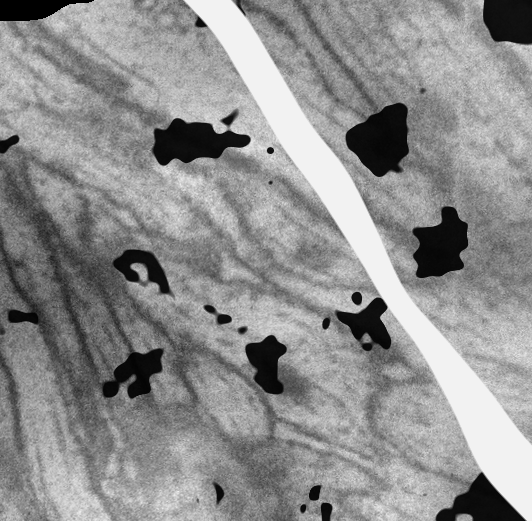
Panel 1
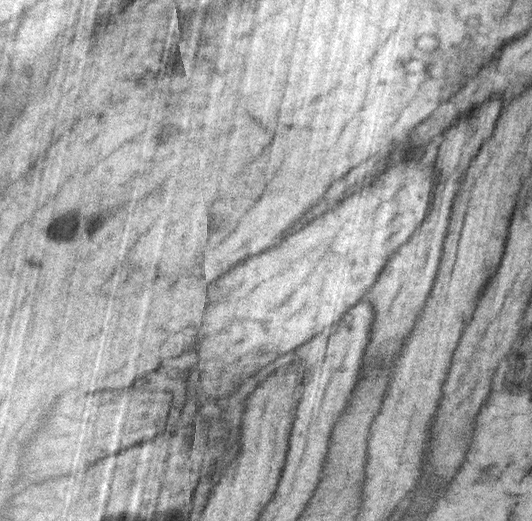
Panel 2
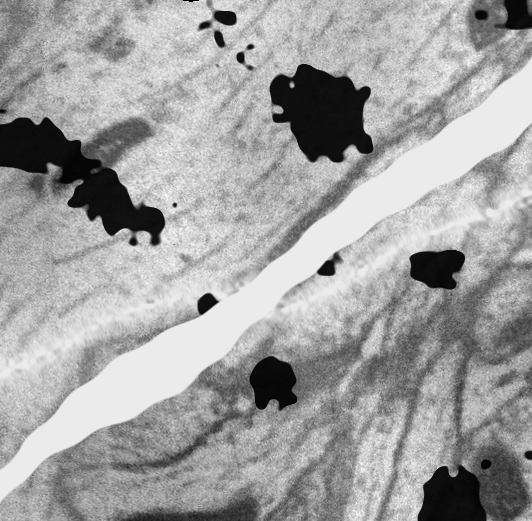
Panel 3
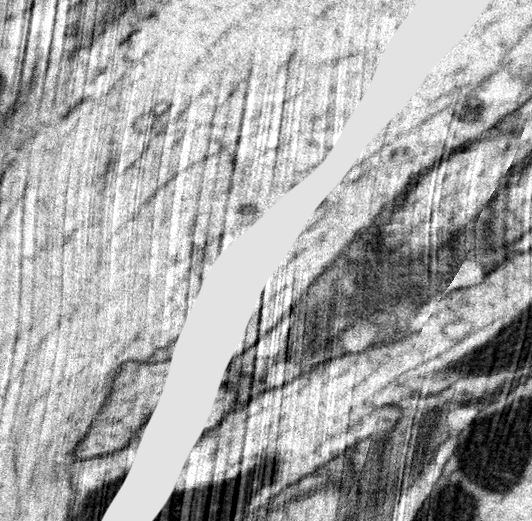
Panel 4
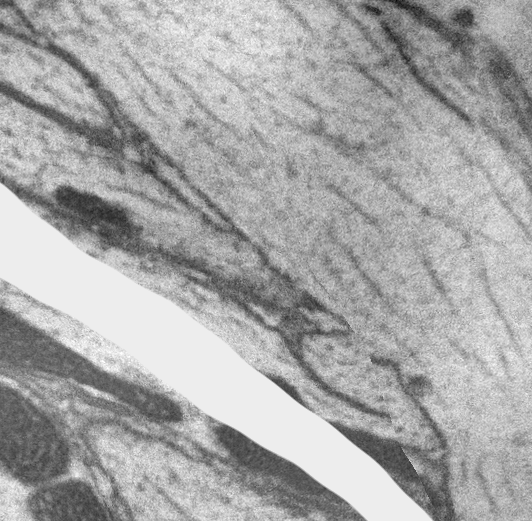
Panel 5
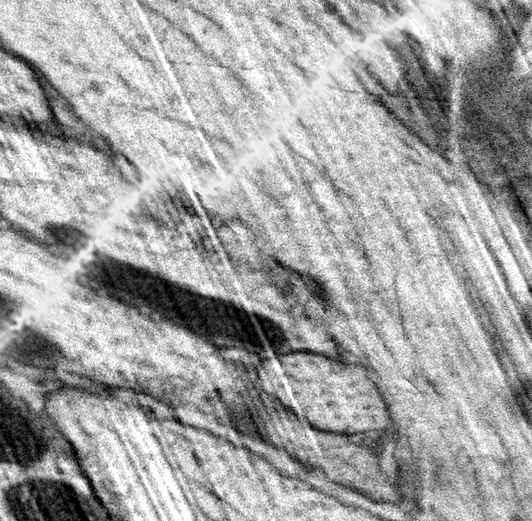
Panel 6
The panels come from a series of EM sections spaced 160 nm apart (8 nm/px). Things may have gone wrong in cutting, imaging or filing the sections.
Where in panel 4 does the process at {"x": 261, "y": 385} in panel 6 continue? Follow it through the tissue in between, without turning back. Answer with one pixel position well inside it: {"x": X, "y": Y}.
{"x": 137, "y": 392}

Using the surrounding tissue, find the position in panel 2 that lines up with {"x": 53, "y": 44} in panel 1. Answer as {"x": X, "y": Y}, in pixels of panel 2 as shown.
{"x": 462, "y": 15}

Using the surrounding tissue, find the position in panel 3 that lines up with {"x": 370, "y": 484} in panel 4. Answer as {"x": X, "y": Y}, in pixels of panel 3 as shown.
{"x": 372, "y": 506}

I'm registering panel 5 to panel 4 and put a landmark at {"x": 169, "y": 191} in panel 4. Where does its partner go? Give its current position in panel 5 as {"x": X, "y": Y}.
{"x": 348, "y": 194}

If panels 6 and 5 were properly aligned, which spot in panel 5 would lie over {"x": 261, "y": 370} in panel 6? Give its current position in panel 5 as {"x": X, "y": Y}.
{"x": 288, "y": 348}

